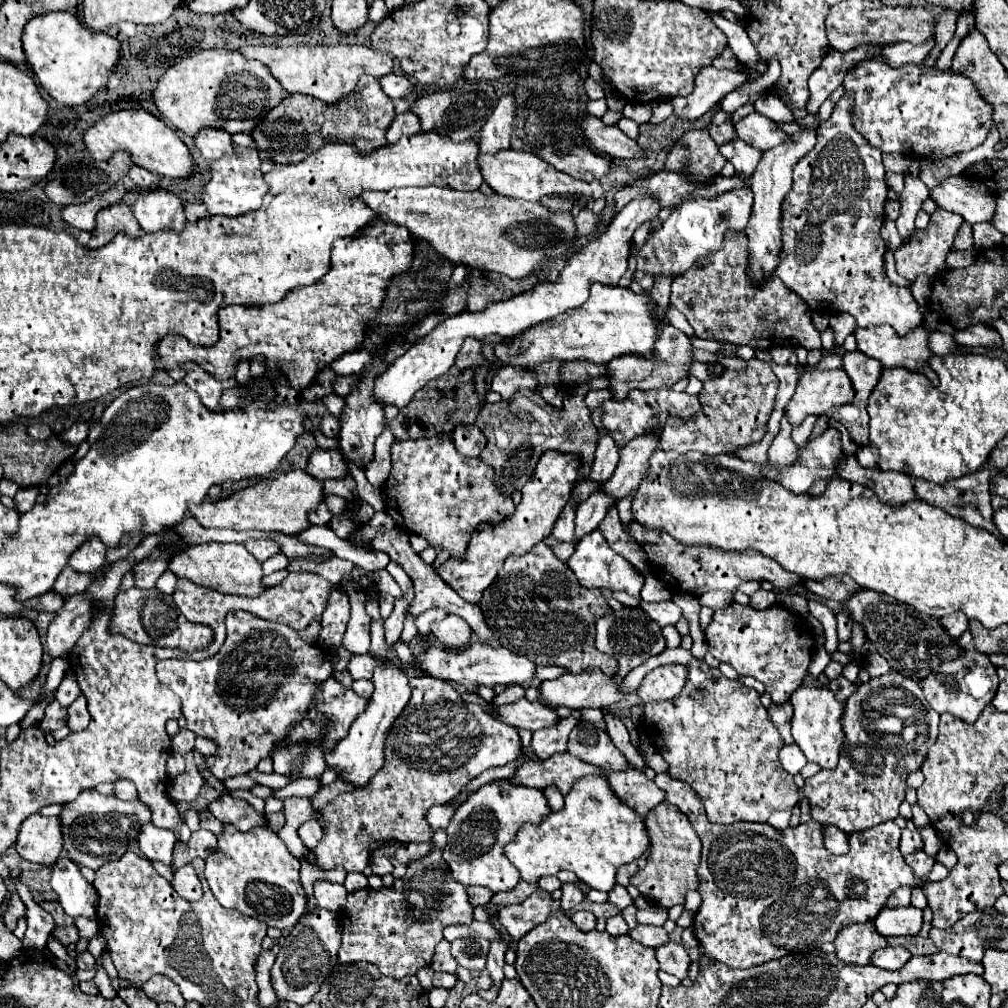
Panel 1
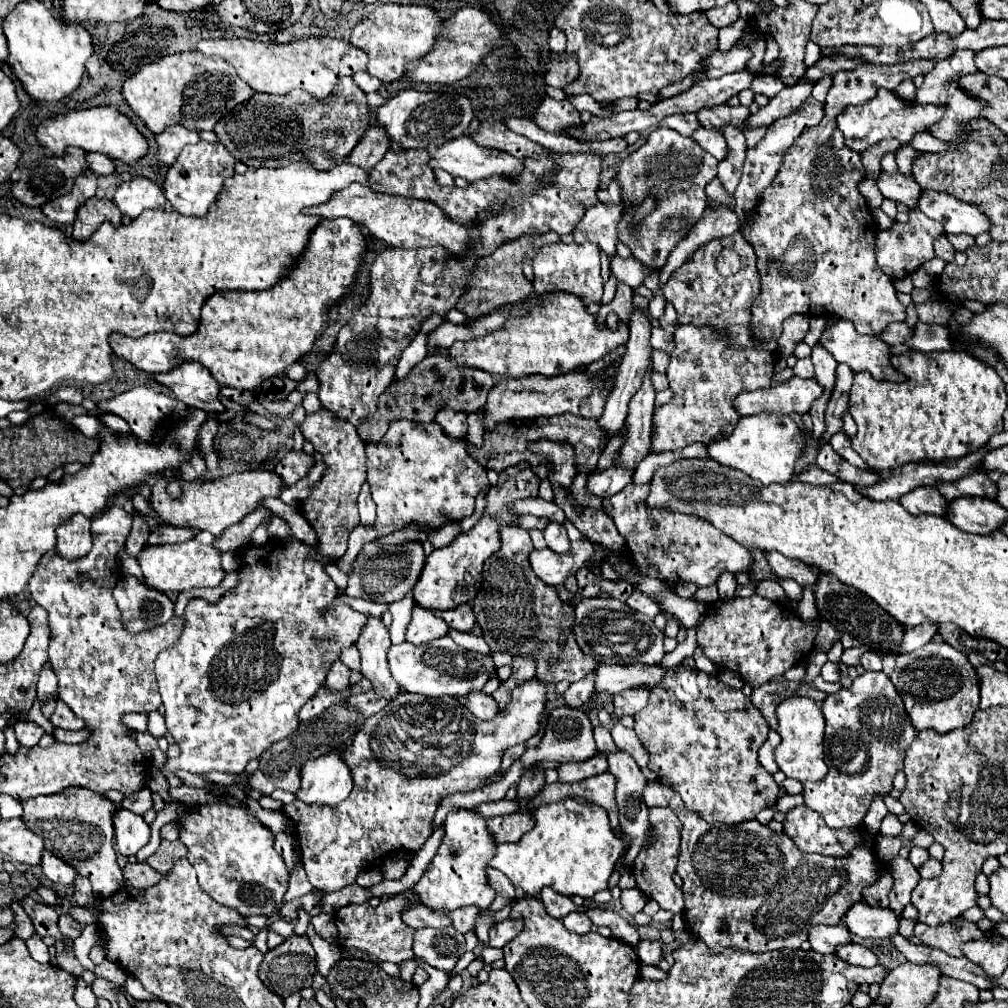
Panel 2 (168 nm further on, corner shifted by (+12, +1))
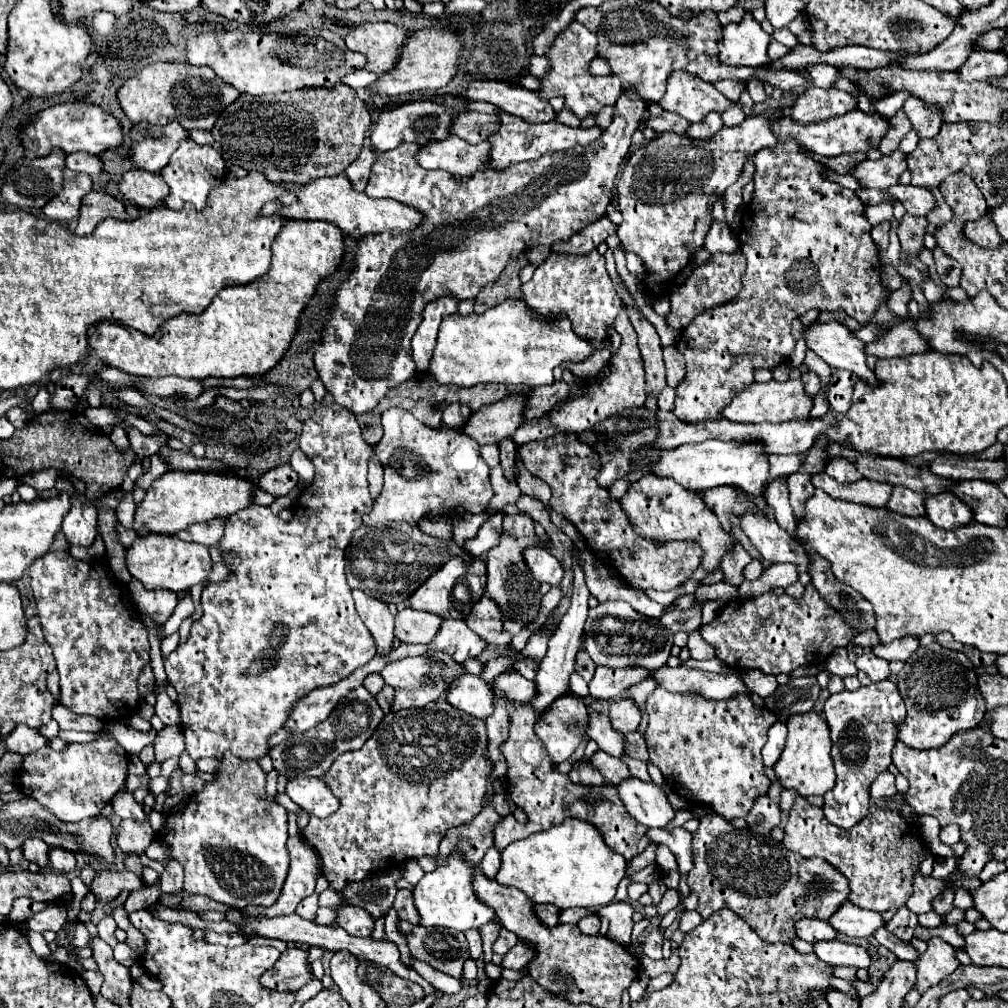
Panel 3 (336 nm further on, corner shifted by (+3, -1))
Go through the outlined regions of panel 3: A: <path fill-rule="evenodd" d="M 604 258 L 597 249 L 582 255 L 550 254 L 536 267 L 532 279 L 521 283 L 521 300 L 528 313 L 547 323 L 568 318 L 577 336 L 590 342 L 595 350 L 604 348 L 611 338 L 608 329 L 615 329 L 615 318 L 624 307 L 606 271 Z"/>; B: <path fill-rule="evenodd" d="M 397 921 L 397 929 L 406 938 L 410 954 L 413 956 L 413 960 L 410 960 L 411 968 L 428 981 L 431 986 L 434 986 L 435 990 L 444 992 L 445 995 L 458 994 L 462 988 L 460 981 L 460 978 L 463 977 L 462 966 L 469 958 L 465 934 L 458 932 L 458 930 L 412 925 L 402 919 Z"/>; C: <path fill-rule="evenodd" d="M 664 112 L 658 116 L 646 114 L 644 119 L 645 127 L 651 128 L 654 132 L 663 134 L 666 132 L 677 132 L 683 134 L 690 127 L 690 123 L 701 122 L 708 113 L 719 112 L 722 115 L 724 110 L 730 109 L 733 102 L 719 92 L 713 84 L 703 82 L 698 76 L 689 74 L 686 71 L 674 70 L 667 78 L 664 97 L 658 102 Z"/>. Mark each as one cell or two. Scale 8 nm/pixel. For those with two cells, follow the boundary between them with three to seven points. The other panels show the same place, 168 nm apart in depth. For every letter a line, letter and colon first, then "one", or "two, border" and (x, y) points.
A: one
B: two, border (413, 959), (425, 961), (433, 967), (459, 979)
C: two, border (664, 111), (677, 113), (691, 122)

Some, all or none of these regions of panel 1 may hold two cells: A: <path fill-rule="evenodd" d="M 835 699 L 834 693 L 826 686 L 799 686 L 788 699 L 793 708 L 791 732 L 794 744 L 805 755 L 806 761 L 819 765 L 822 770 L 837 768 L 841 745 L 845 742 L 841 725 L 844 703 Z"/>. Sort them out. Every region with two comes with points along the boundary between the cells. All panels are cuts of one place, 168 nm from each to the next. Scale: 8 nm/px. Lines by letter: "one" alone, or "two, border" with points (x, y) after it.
A: one

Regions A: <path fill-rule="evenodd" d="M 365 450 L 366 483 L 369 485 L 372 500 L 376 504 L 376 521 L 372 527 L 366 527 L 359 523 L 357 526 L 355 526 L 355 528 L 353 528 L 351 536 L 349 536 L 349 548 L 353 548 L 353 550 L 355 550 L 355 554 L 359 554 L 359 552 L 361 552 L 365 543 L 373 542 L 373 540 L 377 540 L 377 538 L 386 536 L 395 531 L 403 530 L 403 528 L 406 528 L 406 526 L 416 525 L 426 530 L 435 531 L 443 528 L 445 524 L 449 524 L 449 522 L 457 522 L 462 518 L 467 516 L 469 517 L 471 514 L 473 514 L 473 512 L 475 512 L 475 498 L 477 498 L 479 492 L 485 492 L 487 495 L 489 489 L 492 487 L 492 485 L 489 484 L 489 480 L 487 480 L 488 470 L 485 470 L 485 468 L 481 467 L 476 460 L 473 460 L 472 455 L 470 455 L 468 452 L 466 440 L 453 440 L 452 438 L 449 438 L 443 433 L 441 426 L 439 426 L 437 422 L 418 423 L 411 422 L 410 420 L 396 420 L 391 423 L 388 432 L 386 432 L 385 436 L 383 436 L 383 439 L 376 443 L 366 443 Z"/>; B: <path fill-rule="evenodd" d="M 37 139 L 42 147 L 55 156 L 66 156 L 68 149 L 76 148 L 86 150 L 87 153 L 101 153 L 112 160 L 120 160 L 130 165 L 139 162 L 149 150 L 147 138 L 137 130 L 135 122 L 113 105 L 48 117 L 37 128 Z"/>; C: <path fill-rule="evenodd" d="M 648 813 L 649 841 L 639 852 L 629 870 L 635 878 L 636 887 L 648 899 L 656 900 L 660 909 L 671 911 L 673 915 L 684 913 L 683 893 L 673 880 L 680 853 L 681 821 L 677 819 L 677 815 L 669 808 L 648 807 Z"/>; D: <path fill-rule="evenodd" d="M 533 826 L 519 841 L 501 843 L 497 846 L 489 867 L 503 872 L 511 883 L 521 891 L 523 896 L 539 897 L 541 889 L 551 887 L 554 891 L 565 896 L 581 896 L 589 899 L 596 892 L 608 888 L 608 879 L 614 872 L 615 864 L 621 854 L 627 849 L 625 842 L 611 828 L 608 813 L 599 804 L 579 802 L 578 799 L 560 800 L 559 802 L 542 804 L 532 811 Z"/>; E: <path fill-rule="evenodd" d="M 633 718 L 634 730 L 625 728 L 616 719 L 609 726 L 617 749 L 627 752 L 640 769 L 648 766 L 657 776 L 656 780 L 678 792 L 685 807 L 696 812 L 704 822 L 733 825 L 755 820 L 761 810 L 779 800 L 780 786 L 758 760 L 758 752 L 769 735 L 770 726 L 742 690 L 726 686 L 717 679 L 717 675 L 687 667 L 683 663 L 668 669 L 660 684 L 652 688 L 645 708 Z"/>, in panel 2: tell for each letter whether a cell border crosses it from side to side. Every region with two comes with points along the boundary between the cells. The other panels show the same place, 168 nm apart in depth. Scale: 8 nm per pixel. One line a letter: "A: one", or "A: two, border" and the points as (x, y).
A: one
B: one
C: one
D: one
E: two, border (634, 730), (647, 753), (648, 765)

